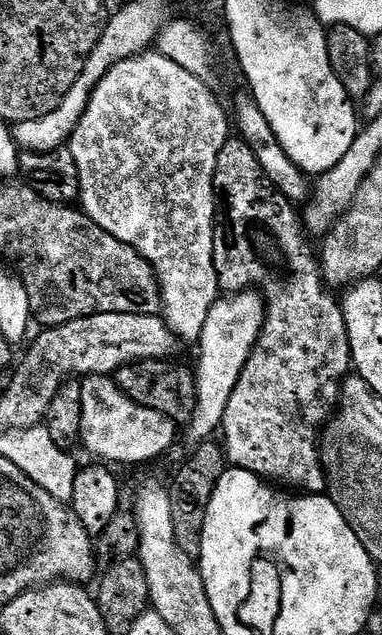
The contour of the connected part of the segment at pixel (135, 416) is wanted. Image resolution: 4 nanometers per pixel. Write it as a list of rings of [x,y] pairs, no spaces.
[[[81,383],[83,393],[83,425],[81,426],[81,443],[93,455],[98,455],[98,460],[106,464],[113,463],[149,463],[160,455],[165,455],[173,447],[177,435],[173,432],[174,424],[157,411],[146,409],[137,411],[137,406],[113,407],[113,391],[89,391],[89,387]]]

